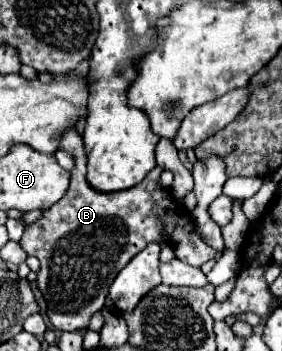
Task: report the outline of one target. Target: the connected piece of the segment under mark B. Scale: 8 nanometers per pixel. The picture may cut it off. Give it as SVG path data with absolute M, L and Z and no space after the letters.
M76 128L68 130L68 134L62 138L60 150L66 150L76 158L70 180L72 188L68 188L66 196L56 206L46 210L40 220L36 220L32 226L26 226L26 232L20 240L22 250L40 260L36 286L46 298L46 314L56 330L86 330L92 314L104 308L108 288L116 274L150 242L170 244L176 248L178 260L196 268L216 258L216 250L212 250L196 232L192 214L184 210L174 194L158 182L164 168L156 166L144 178L144 182L132 190L100 194L86 182L84 146Z

